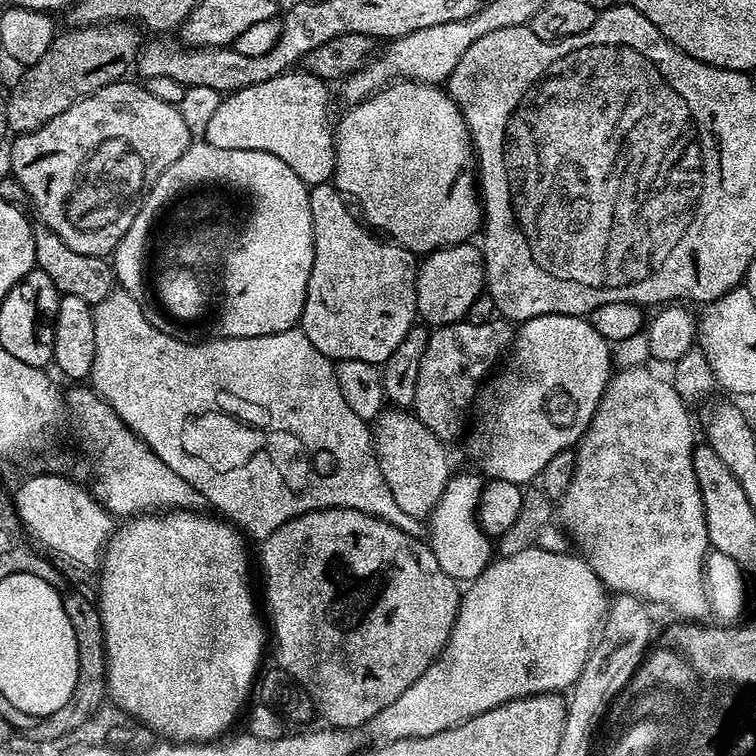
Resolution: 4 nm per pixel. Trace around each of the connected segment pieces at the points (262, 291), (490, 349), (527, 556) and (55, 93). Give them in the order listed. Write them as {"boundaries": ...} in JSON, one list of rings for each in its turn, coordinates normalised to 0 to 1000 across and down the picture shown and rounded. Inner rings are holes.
{"boundaries":[[[[269,188],[250,190],[234,212],[225,214],[225,220],[210,224],[209,231],[212,234],[200,239],[189,261],[190,271],[179,282],[177,302],[181,308],[190,303],[190,291],[198,290],[198,282],[209,278],[209,271],[224,257],[231,257],[233,249],[243,249],[243,243],[254,243],[254,238],[282,238],[291,249],[304,243],[328,254],[328,276],[323,279],[328,296],[323,296],[317,317],[310,317],[312,323],[307,323],[307,333],[302,333],[290,345],[291,419],[286,423],[291,433],[290,443],[304,447],[341,447],[393,433],[402,413],[407,369],[415,347],[409,245],[399,235],[394,235],[394,230],[389,230],[389,225],[384,225],[384,220],[373,214],[373,209],[362,209],[362,204],[352,204],[347,198],[294,198],[294,193],[278,193]]],[[[653,421],[642,429],[590,429],[567,443],[553,489],[553,511],[545,540],[548,549],[579,581],[598,585],[607,574],[608,544],[631,528],[638,504],[657,485],[656,475],[676,462],[679,448],[679,430],[665,421]]],[[[710,722],[660,743],[661,747],[651,743],[623,770],[610,792],[598,841],[581,873],[569,880],[563,892],[558,892],[558,897],[532,918],[532,923],[521,923],[511,939],[491,952],[489,963],[508,974],[503,976],[509,980],[537,979],[542,974],[579,971],[669,929],[689,926],[692,921],[745,917],[746,910],[755,911],[774,893],[772,882],[778,878],[788,835],[804,815],[806,788],[778,742],[762,733],[750,735],[746,730],[724,730],[718,722]]],[[[149,26],[135,32],[118,32],[115,34],[101,34],[97,42],[82,41],[73,49],[69,58],[56,71],[56,77],[44,85],[36,86],[30,91],[32,102],[17,115],[11,124],[11,167],[17,176],[42,175],[46,169],[53,169],[62,159],[75,153],[94,140],[99,132],[106,132],[110,127],[128,122],[132,116],[139,116],[142,111],[152,111],[160,104],[164,89],[169,83],[181,78],[187,67],[185,48],[180,44],[181,33],[163,26]]]]}

